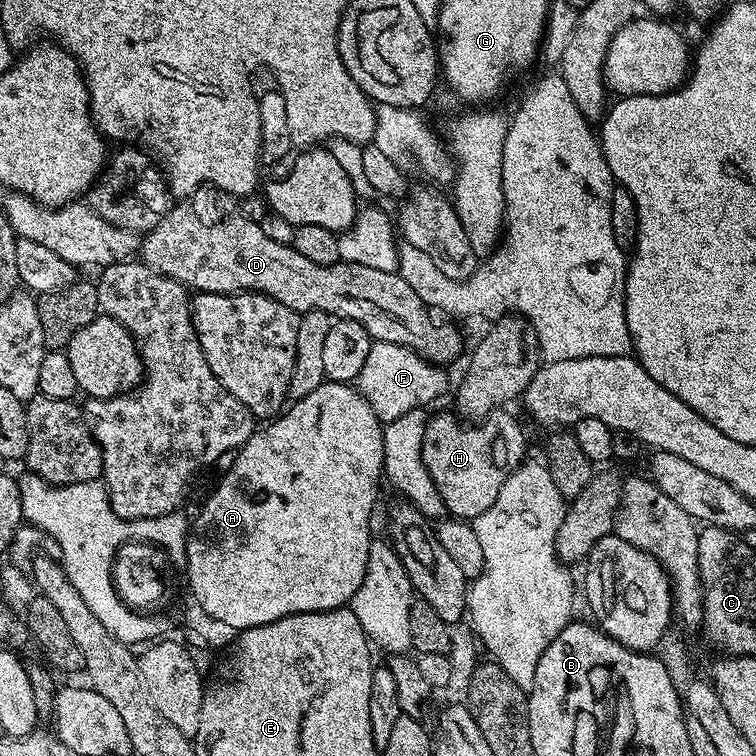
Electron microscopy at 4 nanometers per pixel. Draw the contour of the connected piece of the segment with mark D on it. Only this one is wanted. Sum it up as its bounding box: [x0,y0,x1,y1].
[139,186,464,366]

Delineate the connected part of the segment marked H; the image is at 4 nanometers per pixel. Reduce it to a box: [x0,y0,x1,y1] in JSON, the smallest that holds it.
[422,410,528,522]

